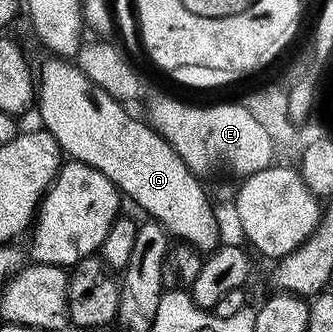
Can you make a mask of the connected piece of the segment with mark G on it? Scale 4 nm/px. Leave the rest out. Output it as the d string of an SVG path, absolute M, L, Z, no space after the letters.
M56 56L46 57L46 62L42 64L41 70L39 66L39 85L35 90L35 110L38 110L41 113L41 122L40 125L44 127L44 129L48 130L51 136L55 136L55 140L58 144L61 145L62 151L72 161L82 162L83 164L87 164L91 168L95 168L99 172L103 172L103 176L107 176L107 180L111 180L117 185L118 191L126 199L129 198L134 202L135 205L138 206L141 210L146 210L148 217L152 219L152 221L157 222L160 226L165 227L166 230L169 231L170 235L174 239L189 242L193 246L197 247L198 250L202 252L212 252L217 249L218 236L217 236L217 222L216 216L214 214L214 203L209 203L209 198L205 195L205 190L201 187L202 179L198 177L198 175L194 174L192 170L187 168L187 164L181 157L179 156L179 152L175 152L175 148L171 148L171 144L164 138L163 135L157 133L156 130L153 129L152 125L148 121L142 120L140 122L139 119L136 118L133 114L128 114L126 107L122 105L118 99L113 98L109 95L103 88L99 88L94 84L93 81L88 78L76 64L72 61L66 60L64 58L58 58Z

